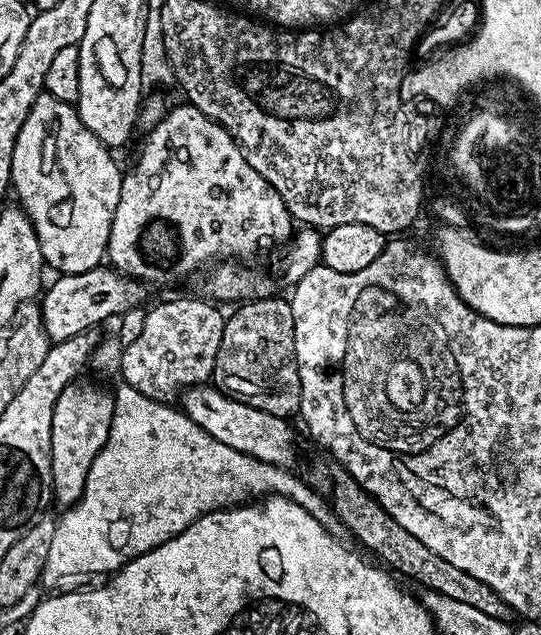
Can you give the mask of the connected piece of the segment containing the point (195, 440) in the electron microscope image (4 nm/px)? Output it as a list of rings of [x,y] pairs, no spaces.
[[[124,385],[118,387],[118,390],[116,389],[112,392],[114,399],[114,419],[110,425],[110,436],[107,437],[103,449],[99,451],[98,456],[91,463],[82,497],[76,504],[64,512],[63,515],[65,516],[60,516],[57,519],[55,537],[51,537],[51,550],[47,553],[47,561],[45,562],[44,578],[46,580],[69,579],[72,575],[101,575],[100,577],[105,577],[110,573],[116,573],[129,560],[139,557],[143,553],[147,553],[167,541],[171,541],[171,537],[183,533],[183,529],[190,527],[196,519],[203,517],[208,511],[223,511],[226,507],[240,507],[248,504],[250,501],[260,501],[270,495],[278,495],[284,499],[290,499],[295,505],[307,509],[307,513],[311,513],[311,517],[315,517],[315,521],[319,521],[319,525],[326,527],[333,535],[340,536],[342,534],[343,528],[341,522],[333,514],[333,508],[329,506],[326,498],[319,492],[313,490],[302,476],[300,479],[299,476],[292,475],[294,472],[290,468],[271,465],[267,461],[259,461],[247,453],[239,453],[239,449],[231,449],[231,445],[223,445],[223,441],[215,441],[215,437],[211,437],[211,433],[207,433],[199,425],[195,425],[195,421],[188,419],[184,410],[178,409],[176,406],[173,408],[173,405],[169,403],[160,403],[151,397],[143,397],[143,393],[139,393],[139,389],[131,389]]]

